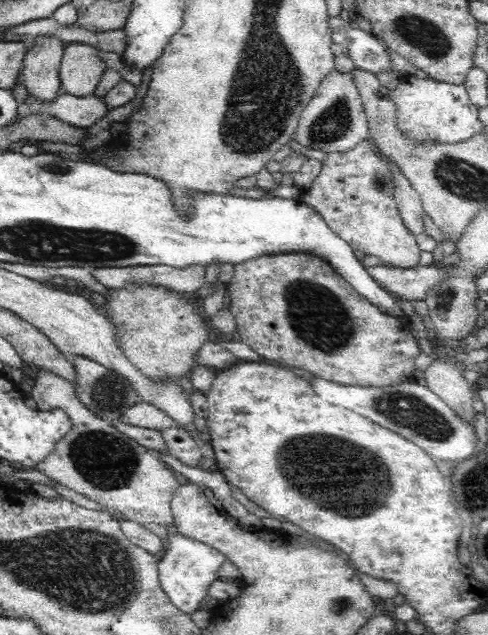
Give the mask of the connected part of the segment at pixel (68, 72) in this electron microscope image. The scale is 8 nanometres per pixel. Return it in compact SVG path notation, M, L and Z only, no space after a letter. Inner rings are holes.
M69 43L60 60L59 89L69 96L93 96L105 67L94 57L91 46Z

